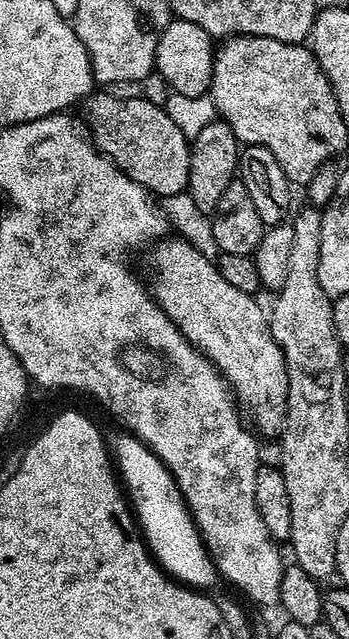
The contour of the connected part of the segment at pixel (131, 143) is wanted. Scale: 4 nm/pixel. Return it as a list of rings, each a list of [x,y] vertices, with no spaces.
[[[92,92],[82,106],[82,116],[96,149],[156,198],[186,193],[191,147],[180,128],[169,119],[164,106],[147,102],[142,95],[114,97],[111,93],[114,92]]]

